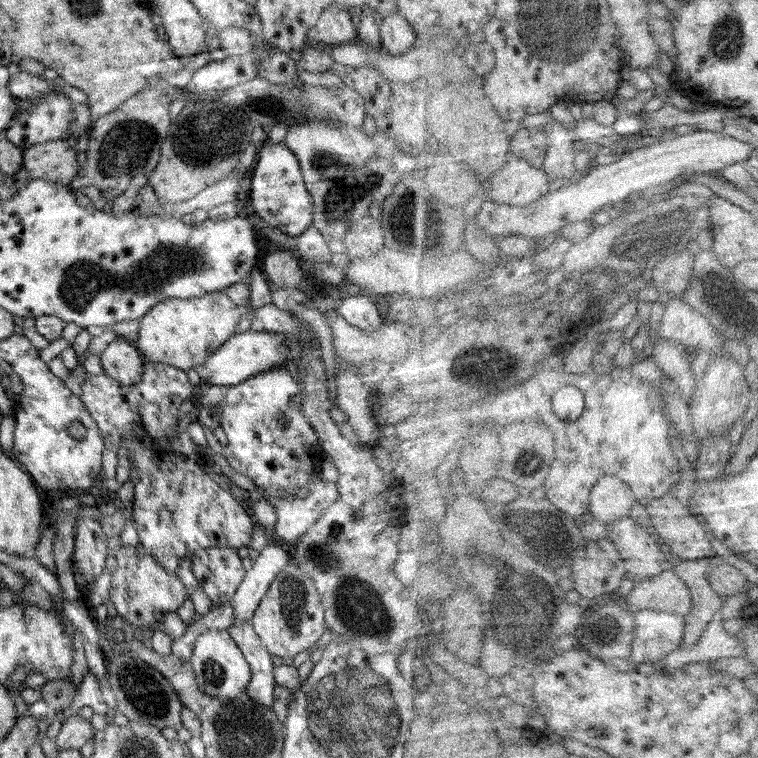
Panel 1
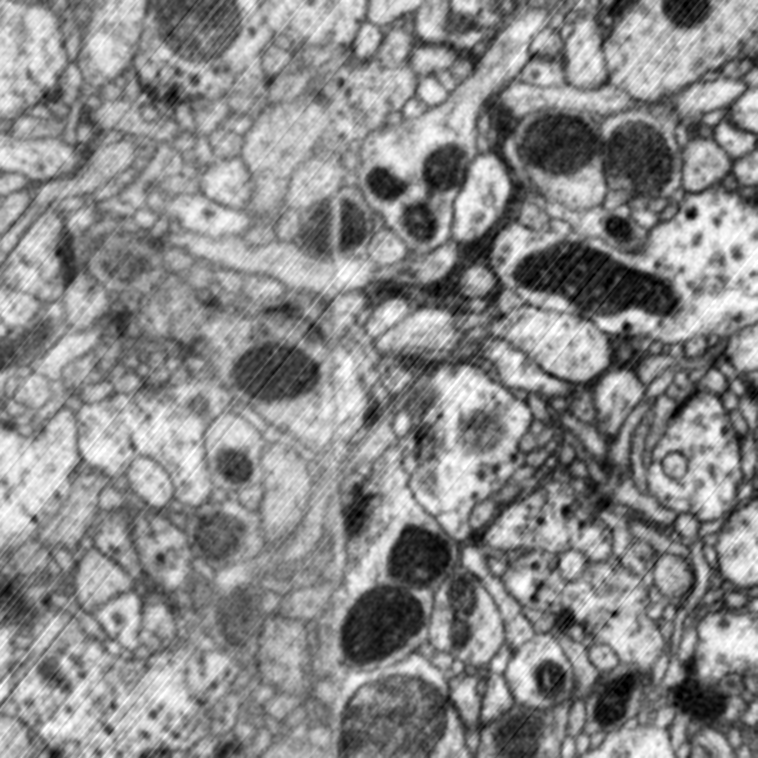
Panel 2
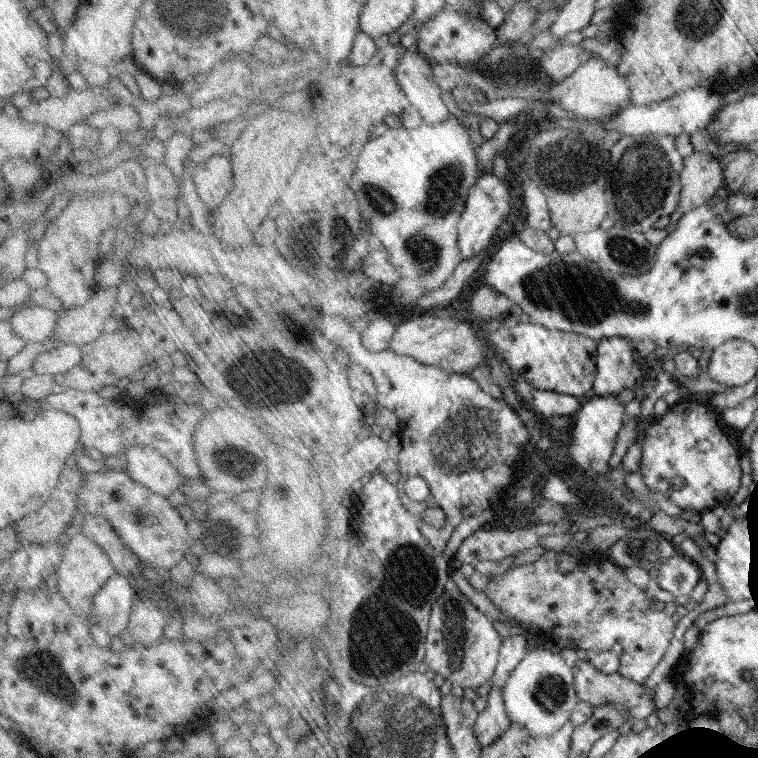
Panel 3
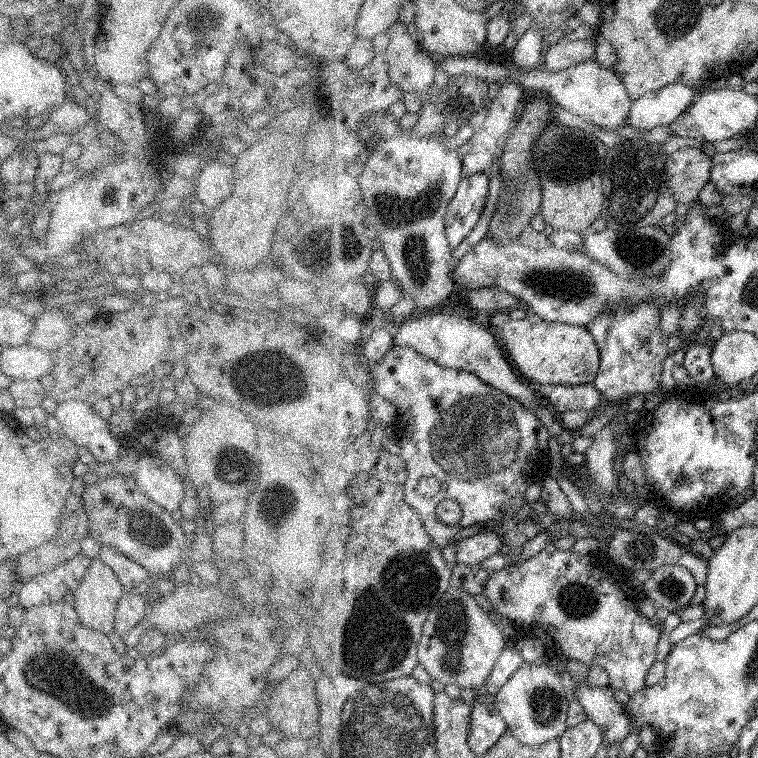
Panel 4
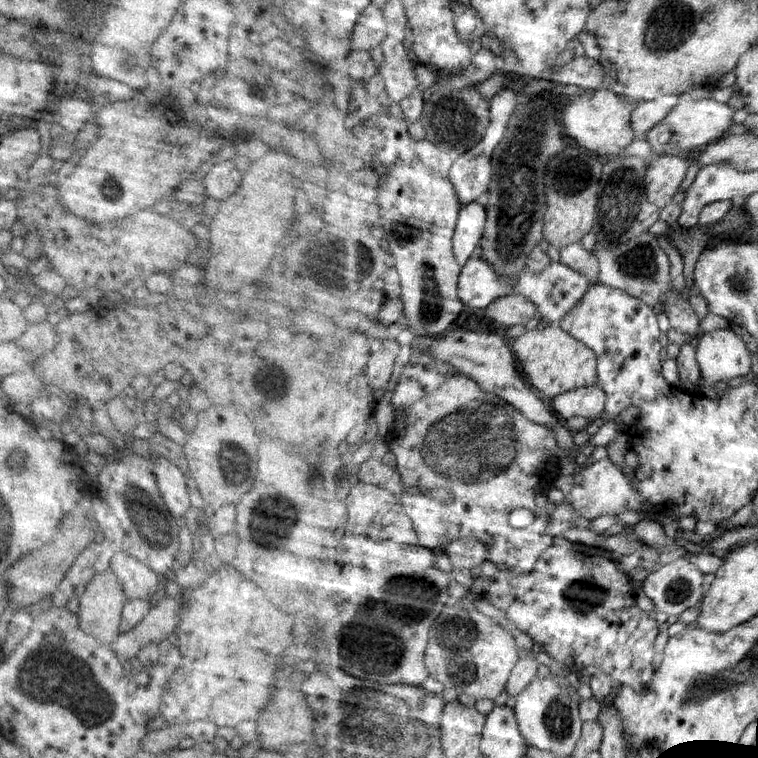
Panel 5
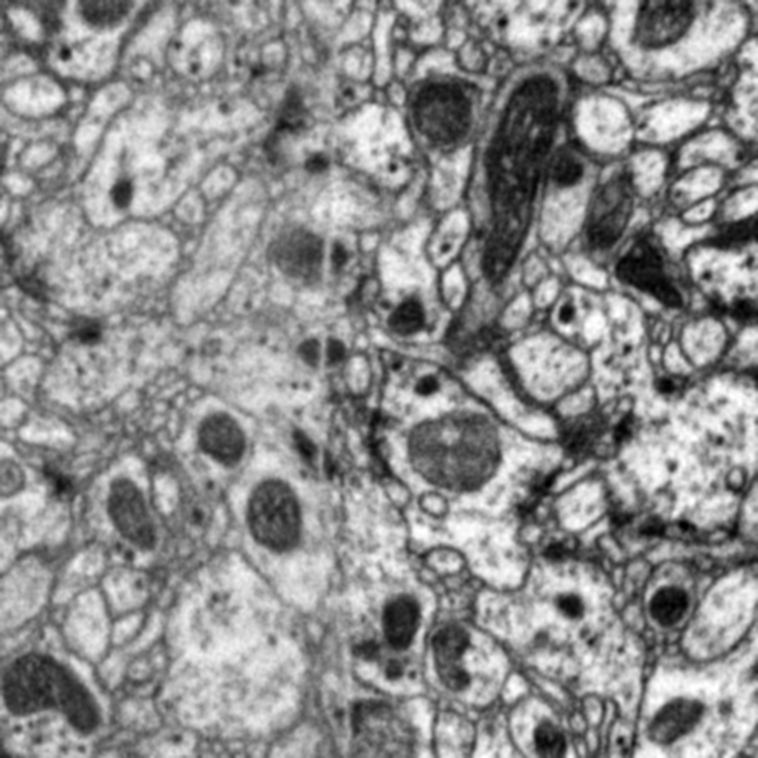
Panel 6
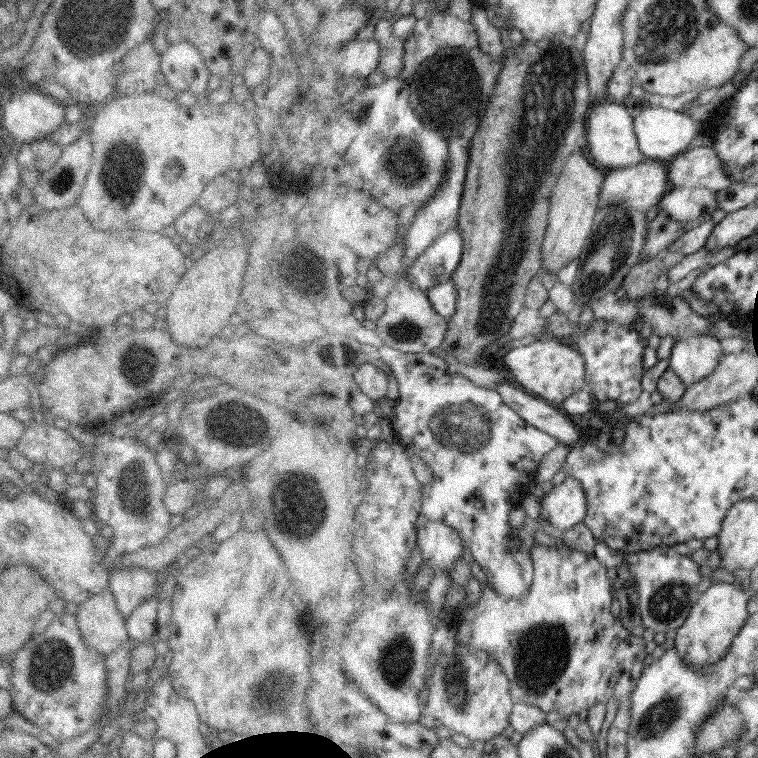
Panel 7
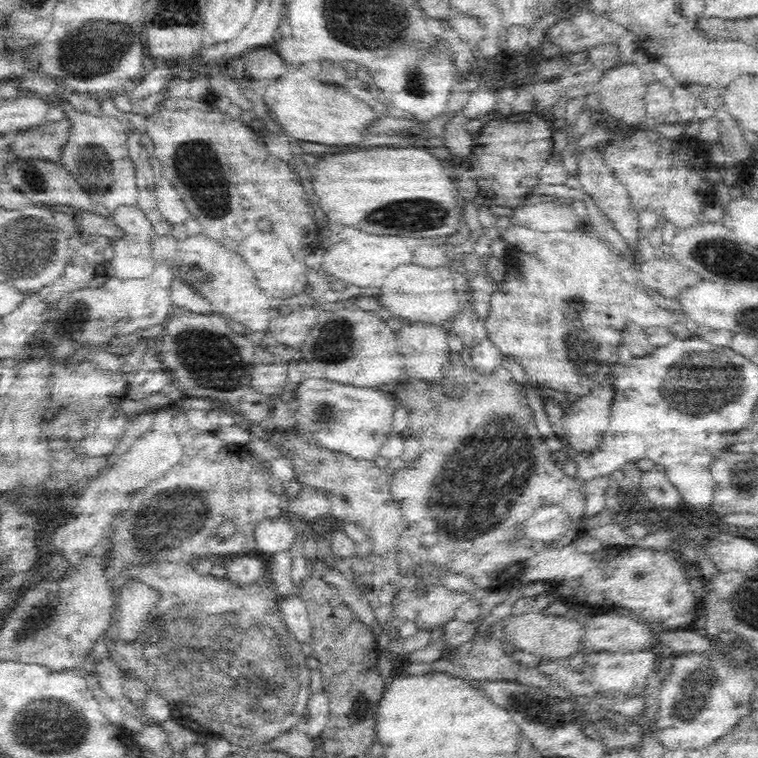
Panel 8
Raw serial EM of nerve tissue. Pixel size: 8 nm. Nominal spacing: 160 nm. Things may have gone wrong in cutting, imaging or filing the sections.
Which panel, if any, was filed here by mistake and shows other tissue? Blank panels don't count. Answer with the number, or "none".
8

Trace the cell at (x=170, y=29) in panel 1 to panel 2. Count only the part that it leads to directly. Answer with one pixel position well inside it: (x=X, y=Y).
(x=587, y=68)

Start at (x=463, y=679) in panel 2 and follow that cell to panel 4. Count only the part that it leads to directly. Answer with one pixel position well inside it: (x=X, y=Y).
(x=453, y=718)

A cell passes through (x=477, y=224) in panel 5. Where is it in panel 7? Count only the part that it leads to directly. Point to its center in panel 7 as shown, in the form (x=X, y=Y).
(x=439, y=265)

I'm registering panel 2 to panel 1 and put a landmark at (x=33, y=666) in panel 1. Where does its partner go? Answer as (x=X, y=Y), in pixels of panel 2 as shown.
(x=737, y=661)

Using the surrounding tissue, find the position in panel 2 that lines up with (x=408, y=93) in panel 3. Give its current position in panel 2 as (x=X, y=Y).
(x=411, y=84)

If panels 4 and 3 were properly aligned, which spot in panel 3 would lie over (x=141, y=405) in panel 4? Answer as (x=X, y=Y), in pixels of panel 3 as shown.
(x=144, y=399)

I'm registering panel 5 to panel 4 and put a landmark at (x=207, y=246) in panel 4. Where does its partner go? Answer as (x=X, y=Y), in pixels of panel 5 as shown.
(x=213, y=242)

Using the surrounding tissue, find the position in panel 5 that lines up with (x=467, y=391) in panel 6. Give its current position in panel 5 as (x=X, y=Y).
(x=480, y=385)

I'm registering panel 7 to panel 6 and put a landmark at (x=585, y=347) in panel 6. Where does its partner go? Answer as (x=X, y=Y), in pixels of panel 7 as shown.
(x=583, y=354)

